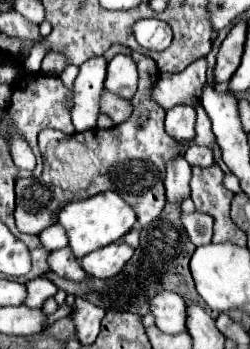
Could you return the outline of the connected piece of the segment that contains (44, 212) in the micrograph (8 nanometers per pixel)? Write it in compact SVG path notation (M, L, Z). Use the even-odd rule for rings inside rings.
M110 46L106 56L130 54L138 64L138 92L132 98L132 116L110 128L92 128L88 132L62 134L60 130L42 130L38 146L44 154L44 170L40 178L16 178L16 226L26 234L40 234L58 220L58 212L74 200L90 198L94 194L112 190L118 192L138 214L140 226L148 226L160 216L164 196L166 162L182 152L182 144L164 132L164 110L154 104L152 88L158 82L158 68L150 56L142 56L128 46ZM74 148L74 150L72 150ZM50 152L50 154L48 154ZM76 162L76 164L70 164Z

